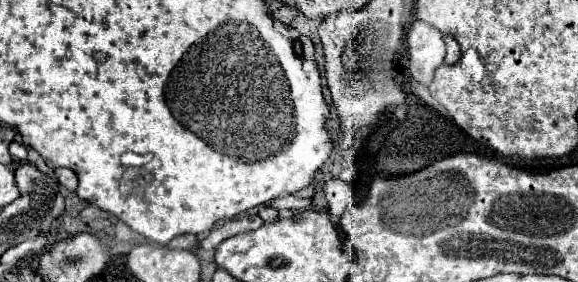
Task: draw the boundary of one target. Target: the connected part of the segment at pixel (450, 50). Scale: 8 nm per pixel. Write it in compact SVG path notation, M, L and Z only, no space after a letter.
M444 36L444 38L446 38L446 64L454 66L460 60L460 48L454 38L450 38L450 36Z

